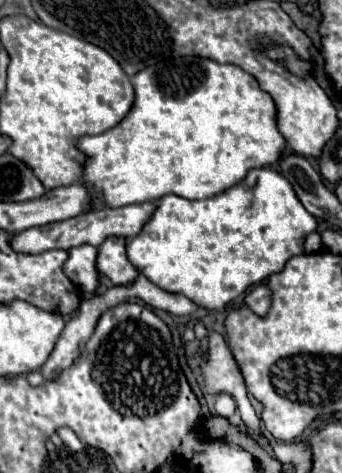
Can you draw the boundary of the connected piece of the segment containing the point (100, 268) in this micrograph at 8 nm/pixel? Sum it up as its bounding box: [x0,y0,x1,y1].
[97,236,137,286]

